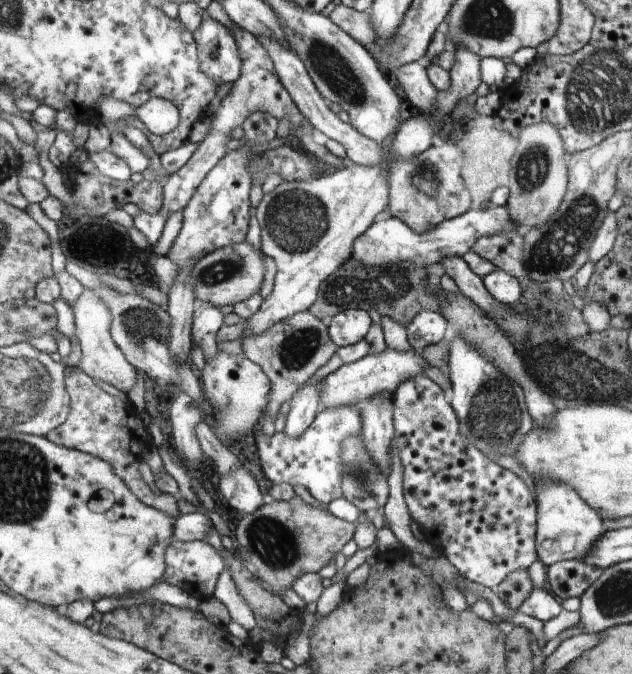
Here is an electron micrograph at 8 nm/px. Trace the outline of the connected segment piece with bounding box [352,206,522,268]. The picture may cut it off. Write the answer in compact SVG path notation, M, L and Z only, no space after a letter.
M508 206L469 210L463 215L437 224L425 234L419 234L403 220L391 217L388 220L375 222L365 234L355 240L352 258L365 266L380 267L392 262L393 264L409 262L412 268L429 267L441 263L441 260L447 259L447 256L466 256L483 236L495 236L519 227L522 229L511 216Z

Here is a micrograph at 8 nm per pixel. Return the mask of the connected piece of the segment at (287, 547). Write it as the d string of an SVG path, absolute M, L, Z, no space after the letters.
M298 497L289 502L268 499L256 512L243 515L233 536L235 544L257 569L258 578L281 596L284 591L292 589L299 578L309 573L317 574L335 560L335 554L353 540L355 526L334 516L326 507L316 508Z

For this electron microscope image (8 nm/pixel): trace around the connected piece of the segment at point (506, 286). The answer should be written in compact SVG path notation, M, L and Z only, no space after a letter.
M498 269L485 276L484 284L493 298L505 305L514 305L522 301L522 282L505 270Z

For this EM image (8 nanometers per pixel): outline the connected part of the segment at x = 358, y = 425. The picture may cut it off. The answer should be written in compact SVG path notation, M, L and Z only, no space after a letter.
M343 406L335 410L323 410L315 422L297 438L284 431L267 436L257 432L253 440L258 448L261 469L272 484L286 483L304 487L311 497L328 506L343 497L343 440L347 436L357 436L363 431L361 406Z

